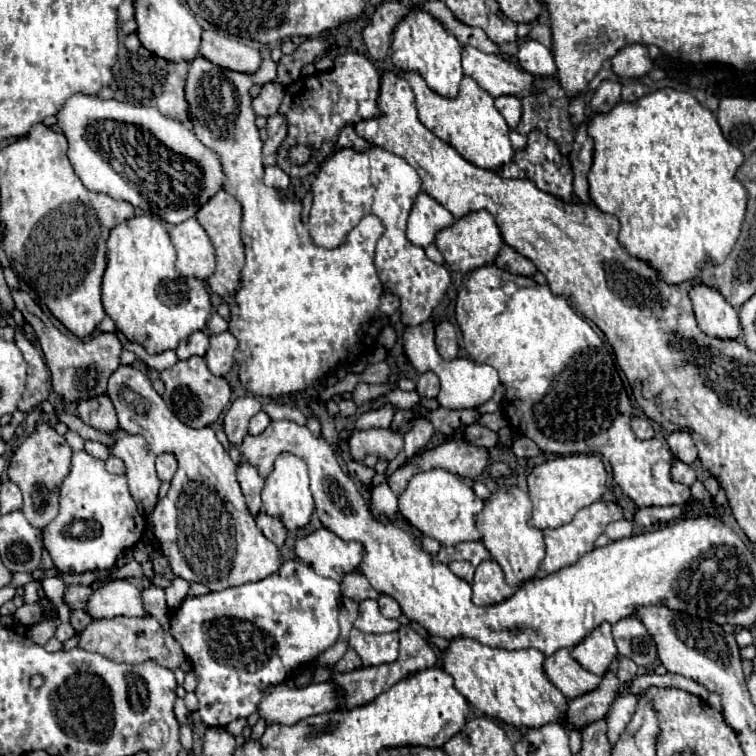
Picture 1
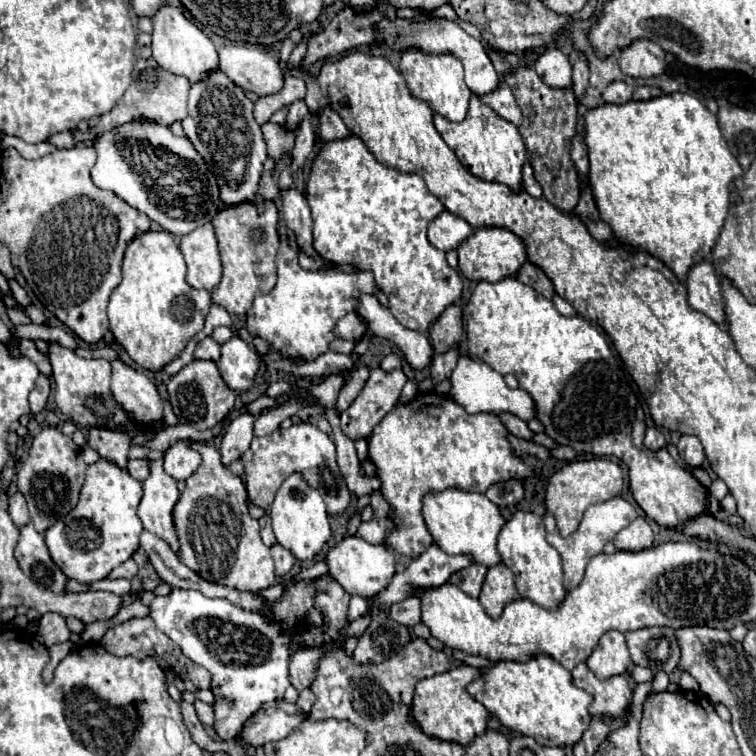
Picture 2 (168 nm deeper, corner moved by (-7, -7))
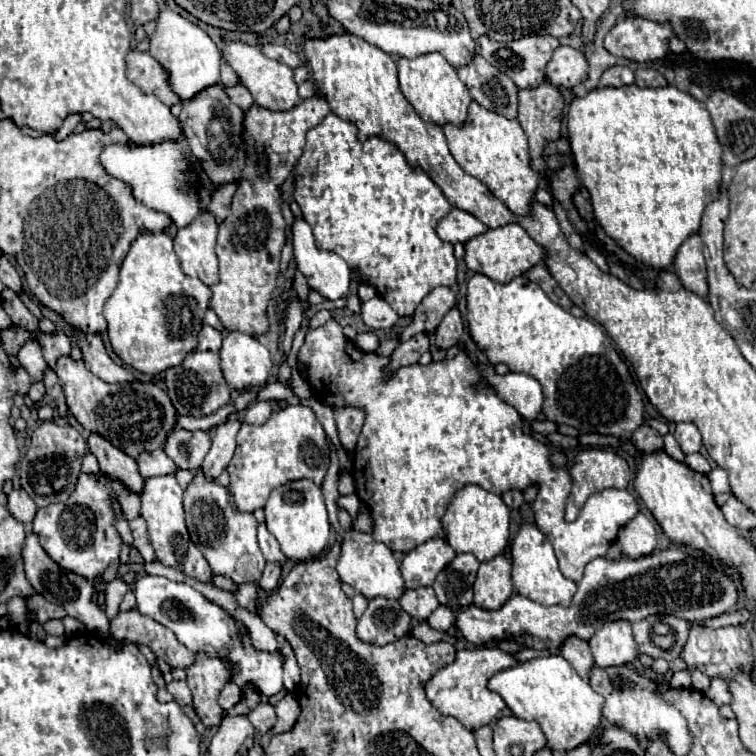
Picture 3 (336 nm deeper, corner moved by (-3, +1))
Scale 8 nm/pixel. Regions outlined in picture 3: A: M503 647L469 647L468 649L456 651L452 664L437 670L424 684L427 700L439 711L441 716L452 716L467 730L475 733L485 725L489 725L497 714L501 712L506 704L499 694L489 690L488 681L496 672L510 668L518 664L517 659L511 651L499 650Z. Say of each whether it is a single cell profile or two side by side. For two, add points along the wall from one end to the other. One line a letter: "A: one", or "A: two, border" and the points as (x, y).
A: one

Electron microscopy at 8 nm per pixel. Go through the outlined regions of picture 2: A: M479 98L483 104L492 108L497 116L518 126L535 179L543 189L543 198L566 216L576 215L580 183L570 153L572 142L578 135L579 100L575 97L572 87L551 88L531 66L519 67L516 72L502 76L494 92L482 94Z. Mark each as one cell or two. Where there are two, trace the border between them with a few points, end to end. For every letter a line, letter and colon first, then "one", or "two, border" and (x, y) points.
A: two, border (502, 78), (514, 95), (522, 116), (522, 121), (518, 127)

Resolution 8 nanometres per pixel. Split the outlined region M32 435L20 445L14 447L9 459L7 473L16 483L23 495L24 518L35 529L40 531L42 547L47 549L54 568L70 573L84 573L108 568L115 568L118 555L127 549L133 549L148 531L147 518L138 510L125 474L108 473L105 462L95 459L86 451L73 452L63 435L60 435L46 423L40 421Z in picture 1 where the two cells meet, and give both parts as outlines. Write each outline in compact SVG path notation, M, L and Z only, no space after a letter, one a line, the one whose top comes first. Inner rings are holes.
M40 421L32 431L32 435L20 445L14 447L14 452L9 459L7 473L13 483L16 483L23 495L24 518L35 529L41 531L56 518L59 512L59 494L62 480L67 477L70 470L73 449L63 435L60 435L46 423Z
M84 450L73 452L70 470L60 487L59 512L56 518L40 531L42 547L47 549L54 568L76 574L114 569L118 555L127 549L133 549L147 531L147 518L138 510L138 504L128 490L125 474L108 473L104 461L95 459Z

